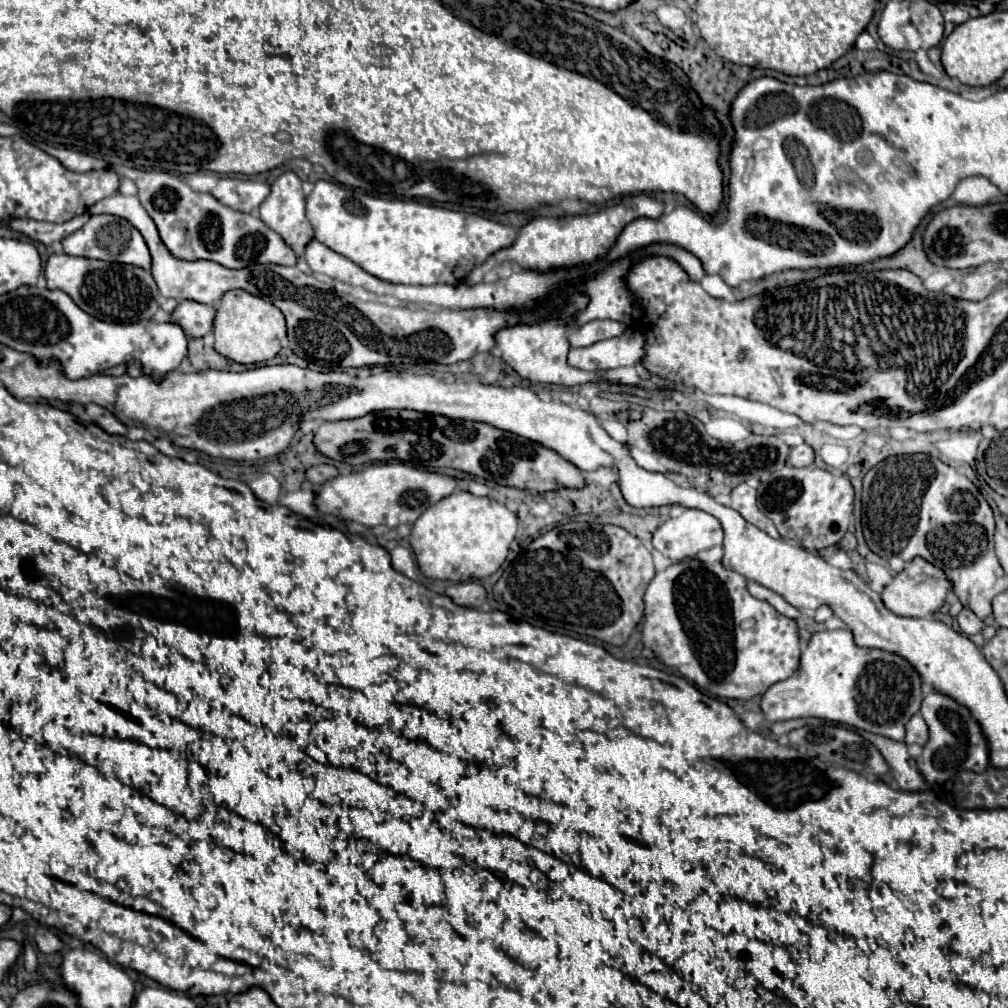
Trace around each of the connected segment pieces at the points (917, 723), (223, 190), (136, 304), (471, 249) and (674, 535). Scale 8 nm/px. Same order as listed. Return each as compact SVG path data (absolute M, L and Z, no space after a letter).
M920 714L912 716L906 724L906 744L920 744L924 746L928 742L928 726Z
M220 178L218 186L212 190L212 196L228 208L250 214L250 212L258 212L268 192L270 192L270 186L266 182Z
M52 254L46 262L44 274L48 280L48 288L64 290L84 312L98 320L130 324L152 318L156 282L152 274L142 268L90 258L76 258L68 254Z
M318 180L314 184L312 194L306 198L306 218L310 220L310 224L314 228L314 238L318 242L322 242L330 250L346 256L348 260L358 264L368 274L372 274L372 276L376 276L380 280L386 280L386 282L394 282L394 284L460 284L472 272L472 268L484 264L484 260L488 260L488 256L492 256L492 252L498 252L500 248L508 248L508 244L512 244L512 240L516 240L516 230L514 228L502 226L502 224L492 222L492 220L482 218L482 216L472 216L472 214L466 214L466 212L454 212L454 210L446 210L446 208L438 208L438 206L426 206L426 204L420 204L416 200L384 200L384 198L374 198L374 196L368 196L366 192L362 192L362 190L342 188L340 184L326 182L326 180Z
M684 510L682 516L660 524L652 536L652 546L672 562L696 558L698 552L722 544L720 522L702 510Z

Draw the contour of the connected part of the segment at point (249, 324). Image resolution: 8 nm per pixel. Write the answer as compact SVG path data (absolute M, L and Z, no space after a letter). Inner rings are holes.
M228 290L222 296L222 302L216 310L214 320L214 336L216 336L216 350L240 364L260 364L272 360L280 348L282 338L286 336L286 322L284 314L270 302L264 302L258 296L252 296L246 290Z

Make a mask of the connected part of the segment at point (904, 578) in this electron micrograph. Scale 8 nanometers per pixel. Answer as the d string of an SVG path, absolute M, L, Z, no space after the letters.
M914 558L912 562L906 564L906 568L894 576L894 580L882 590L882 600L884 606L898 614L898 616L914 616L914 618L924 618L934 614L946 600L946 594L950 590L950 582L946 580L944 572L930 562L922 558Z

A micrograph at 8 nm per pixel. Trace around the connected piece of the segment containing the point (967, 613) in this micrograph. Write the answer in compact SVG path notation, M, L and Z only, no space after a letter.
M964 608L960 614L958 614L958 624L960 624L960 630L964 632L964 634L968 634L968 636L972 636L972 634L978 634L978 632L982 632L982 628L984 628L984 622L972 612L972 610L968 610L968 608Z

